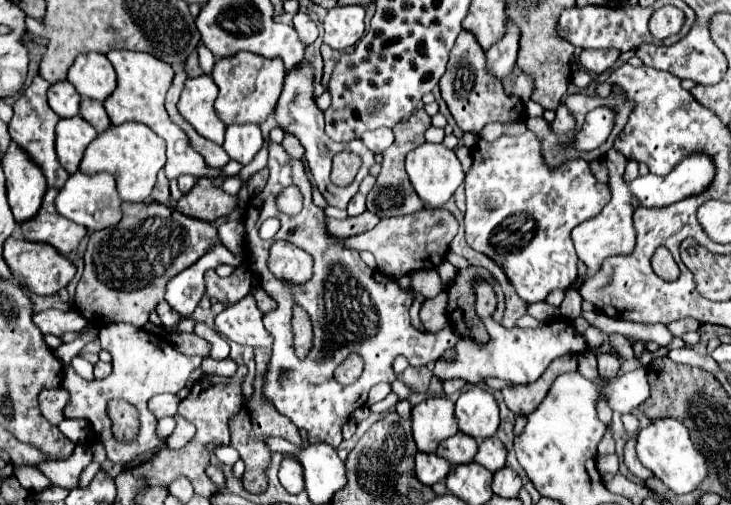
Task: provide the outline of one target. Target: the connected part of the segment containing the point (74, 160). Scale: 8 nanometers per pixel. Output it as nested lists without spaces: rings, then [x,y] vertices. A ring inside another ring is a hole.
[[[80,115],[72,119],[60,119],[56,125],[56,155],[62,167],[72,175],[78,171],[86,147],[96,139],[96,129],[92,129]]]

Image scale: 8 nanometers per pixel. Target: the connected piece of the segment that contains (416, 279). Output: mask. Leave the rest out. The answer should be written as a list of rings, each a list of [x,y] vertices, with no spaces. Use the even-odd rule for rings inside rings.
[[[424,269],[424,271],[416,271],[416,273],[410,273],[412,277],[412,287],[414,291],[422,293],[424,297],[434,297],[442,291],[442,281],[436,273],[436,269]]]

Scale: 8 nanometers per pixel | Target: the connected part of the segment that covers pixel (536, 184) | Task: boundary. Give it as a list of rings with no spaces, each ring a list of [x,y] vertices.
[[[530,131],[518,137],[498,137],[492,143],[478,139],[476,147],[472,147],[472,167],[466,173],[464,187],[468,205],[464,215],[468,245],[502,265],[510,283],[526,303],[546,301],[550,291],[564,289],[576,281],[578,257],[570,233],[580,221],[596,217],[610,201],[610,187],[596,181],[588,161],[578,157],[558,167],[548,167],[540,161],[540,141]]]

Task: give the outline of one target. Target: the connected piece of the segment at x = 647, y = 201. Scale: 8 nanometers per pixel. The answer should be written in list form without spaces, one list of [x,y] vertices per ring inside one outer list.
[[[694,153],[694,155],[686,157],[682,163],[678,163],[674,167],[674,171],[668,173],[666,177],[658,177],[658,175],[638,177],[628,187],[630,187],[630,191],[636,197],[640,207],[648,207],[648,209],[650,207],[668,207],[676,201],[682,201],[682,199],[690,197],[690,195],[702,193],[708,187],[708,183],[712,181],[712,177],[714,177],[714,165],[712,165],[710,157],[704,155],[704,153]]]

